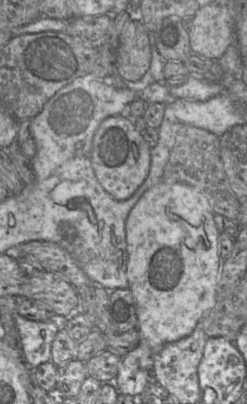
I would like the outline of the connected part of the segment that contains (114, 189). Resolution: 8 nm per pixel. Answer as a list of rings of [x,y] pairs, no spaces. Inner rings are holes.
[[[122,115],[104,119],[96,130],[91,150],[95,176],[103,189],[117,201],[130,198],[145,181],[151,163],[151,148],[133,123]]]

